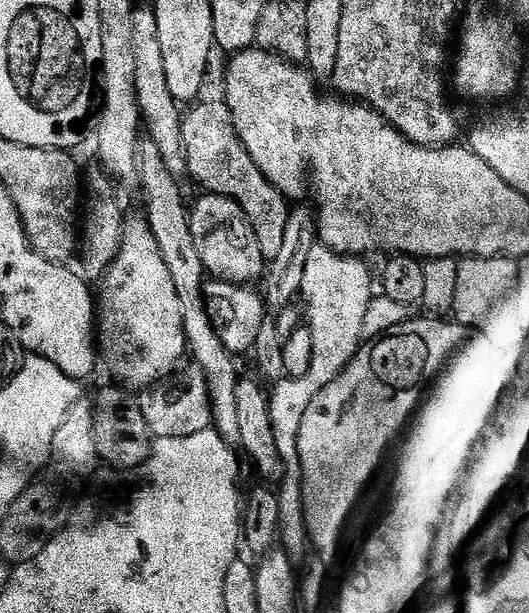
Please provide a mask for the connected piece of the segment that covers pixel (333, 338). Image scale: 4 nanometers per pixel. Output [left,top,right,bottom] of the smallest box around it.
[270,242,372,454]

